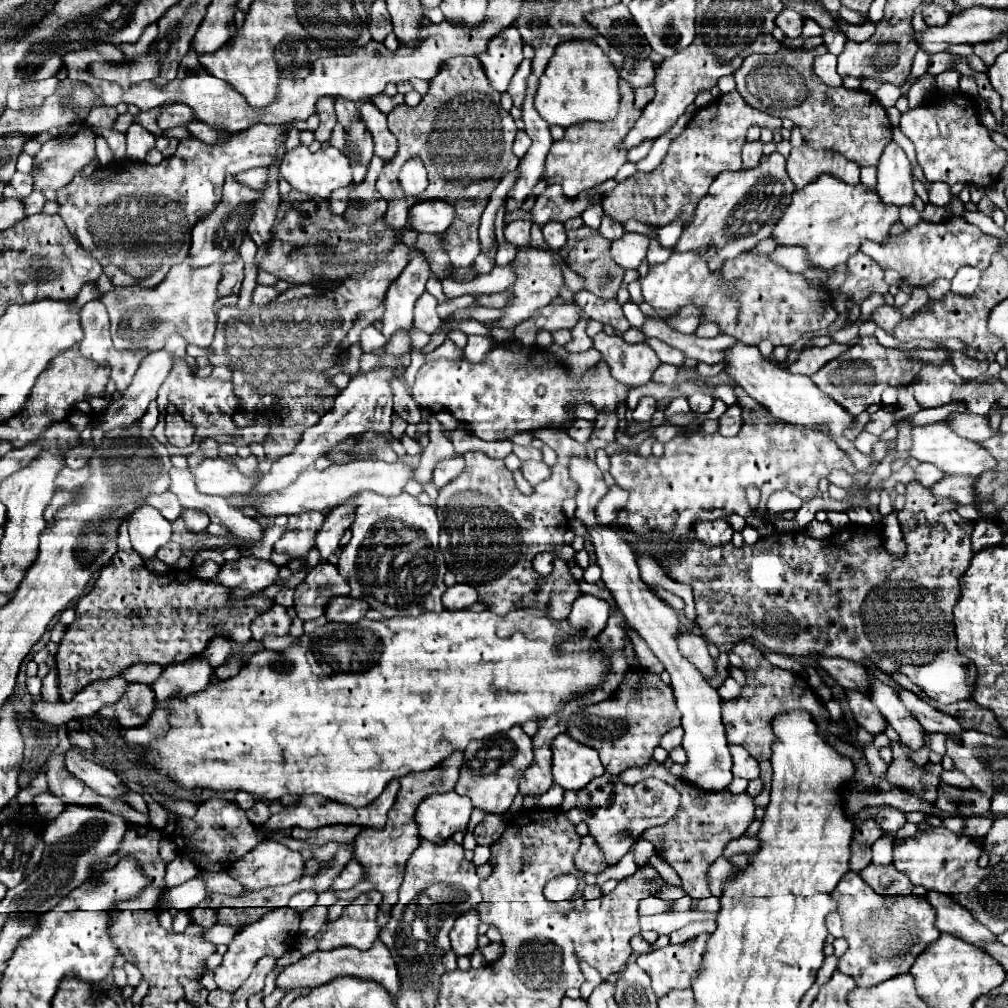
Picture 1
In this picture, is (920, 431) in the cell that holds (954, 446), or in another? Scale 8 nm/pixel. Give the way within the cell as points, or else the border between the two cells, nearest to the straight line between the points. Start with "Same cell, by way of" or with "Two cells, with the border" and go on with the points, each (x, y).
Same cell, by way of (936, 445)

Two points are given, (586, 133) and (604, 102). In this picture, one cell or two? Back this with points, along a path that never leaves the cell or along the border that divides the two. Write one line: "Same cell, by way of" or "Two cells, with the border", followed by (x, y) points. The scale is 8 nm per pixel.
Two cells, with the border (564, 129), (575, 124), (589, 123), (590, 121), (605, 123), (613, 120), (617, 116), (619, 109), (620, 94), (618, 83), (620, 79)

